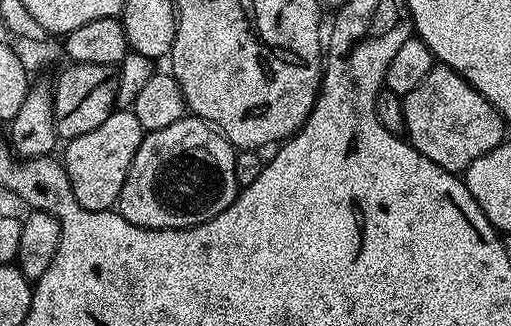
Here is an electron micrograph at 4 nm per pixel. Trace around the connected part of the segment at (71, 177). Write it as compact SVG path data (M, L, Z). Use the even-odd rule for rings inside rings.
M116 109L109 117L105 117L105 121L101 121L101 125L97 125L97 129L81 133L81 137L76 139L66 140L63 163L67 166L66 182L72 199L90 211L112 210L118 204L125 177L144 134L141 121L137 121L134 110Z

